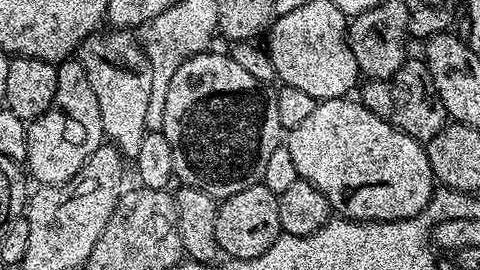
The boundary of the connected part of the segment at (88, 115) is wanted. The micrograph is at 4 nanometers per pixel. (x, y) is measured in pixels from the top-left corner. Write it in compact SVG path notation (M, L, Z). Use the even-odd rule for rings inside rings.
M79 59L59 61L56 73L58 90L54 90L54 102L50 110L28 124L26 168L37 185L70 182L70 178L82 170L90 154L94 154L94 150L98 150L98 146L106 140L98 98L86 79L86 70L82 70Z

